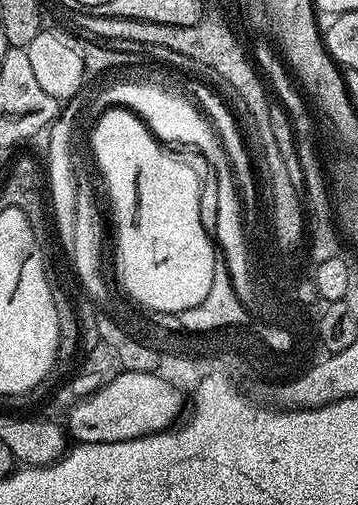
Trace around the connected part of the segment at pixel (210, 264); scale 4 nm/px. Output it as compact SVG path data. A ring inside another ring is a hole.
M111 107L95 121L90 130L91 150L90 155L95 156L95 164L107 183L107 192L111 195L111 212L115 215L115 248L113 247L113 265L117 273L118 283L122 291L141 302L145 307L158 312L178 314L188 308L197 306L209 294L209 286L213 286L213 270L217 259L217 248L213 243L212 233L203 225L203 184L199 181L199 172L187 160L178 156L178 151L172 150L168 145L156 140L150 128L143 123L130 109L124 107Z

